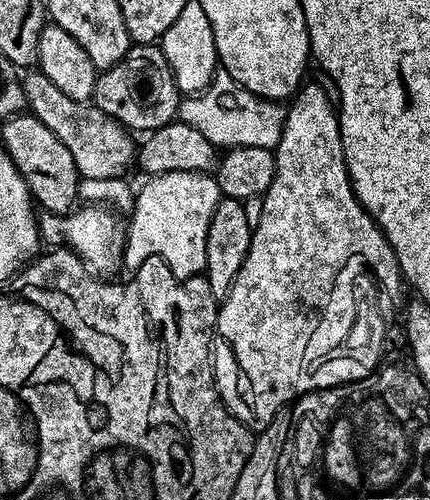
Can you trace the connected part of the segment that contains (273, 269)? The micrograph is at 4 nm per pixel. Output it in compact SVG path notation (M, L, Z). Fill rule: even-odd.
M307 83L290 102L281 139L273 150L273 183L269 183L266 193L262 194L263 206L259 209L259 221L257 217L251 231L247 258L245 263L241 263L237 279L217 309L215 327L218 336L227 340L251 392L252 426L267 426L277 415L278 409L292 400L303 346L307 344L307 337L311 337L311 328L316 326L317 310L331 286L332 274L339 270L347 253L367 253L367 261L375 265L373 275L377 275L380 290L393 288L396 274L399 273L393 247L351 190L351 177L343 162L337 105L332 94L328 93L319 85ZM263 293L267 293L267 306L259 305Z

